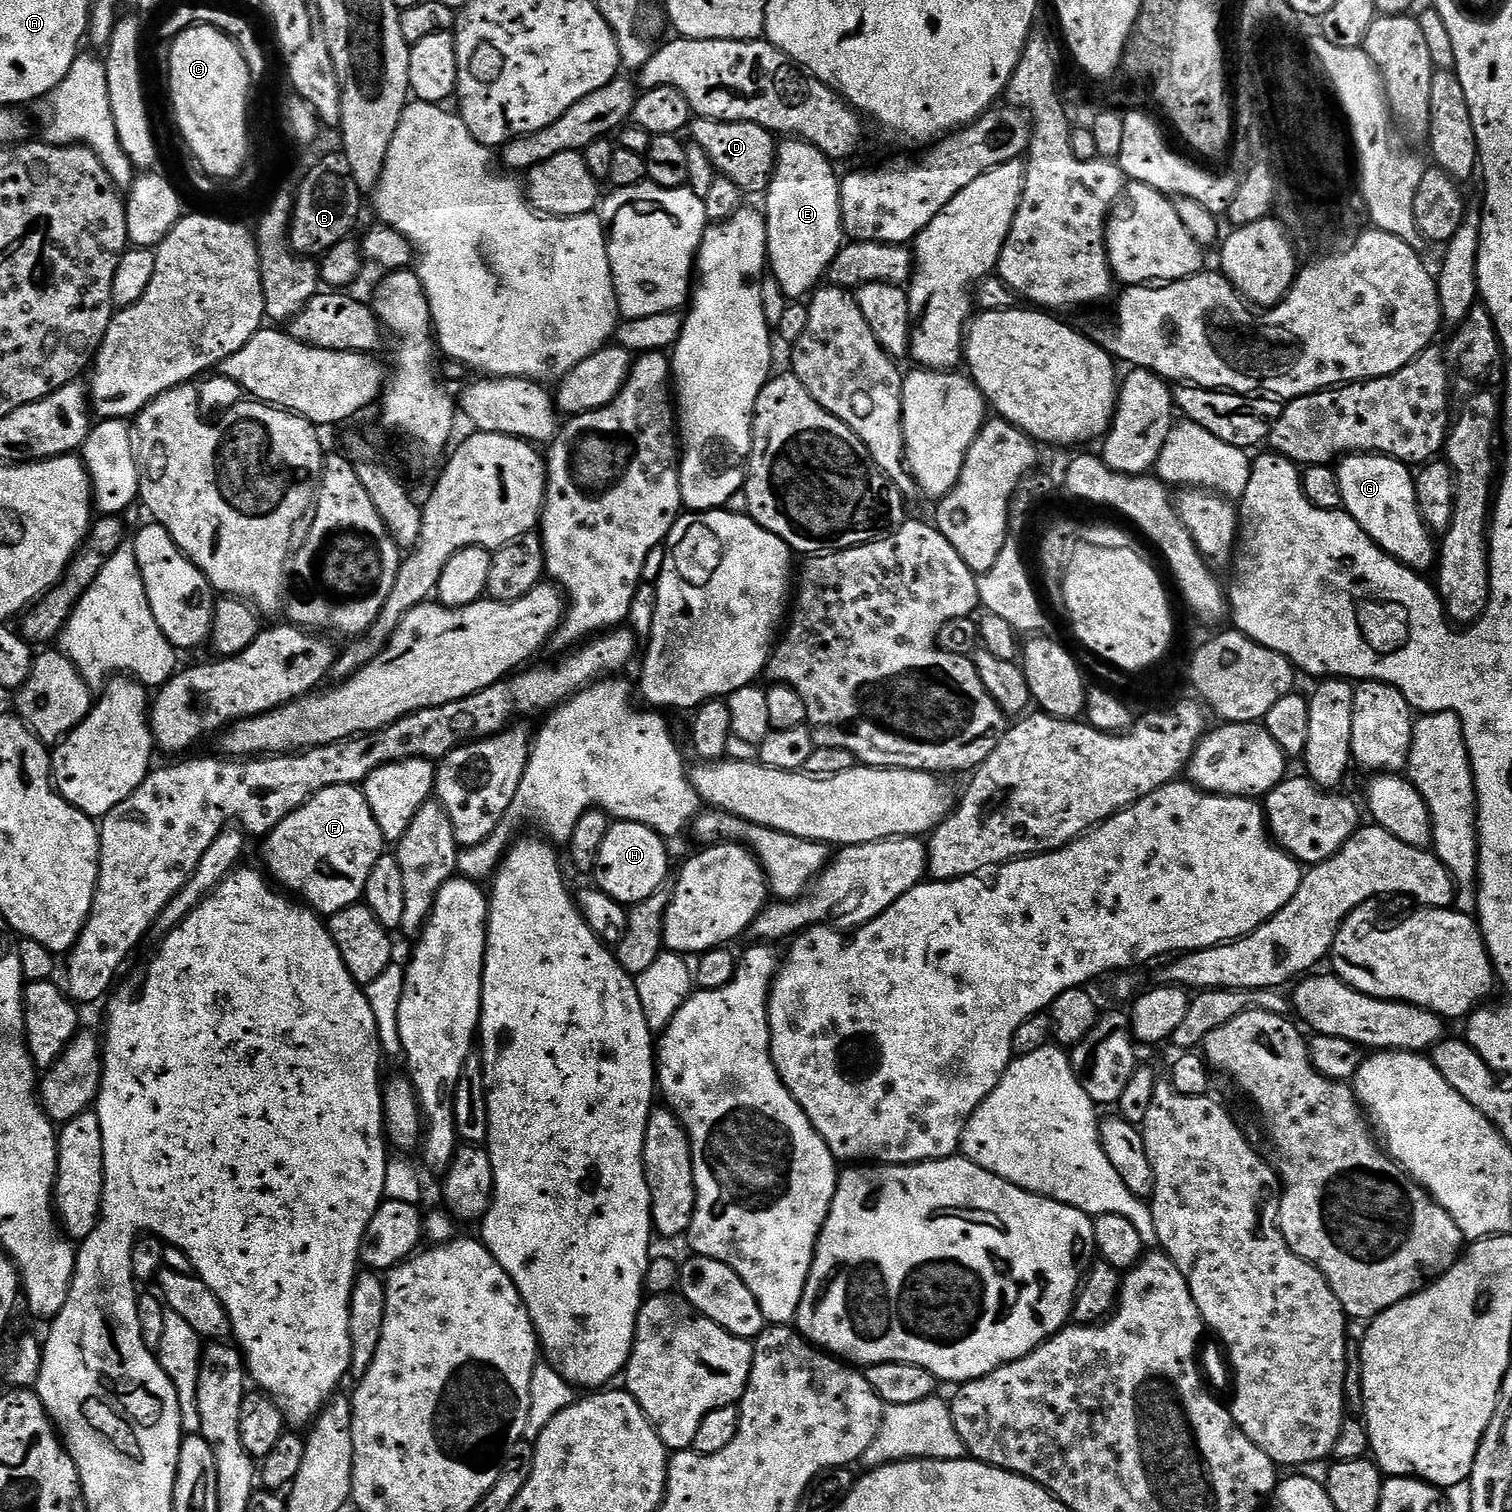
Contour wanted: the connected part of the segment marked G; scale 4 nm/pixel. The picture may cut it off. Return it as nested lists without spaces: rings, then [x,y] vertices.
[[[1353,454],[1343,457],[1339,461],[1336,473],[1338,474],[1338,482],[1342,486],[1343,511],[1352,516],[1354,522],[1358,522],[1358,526],[1362,526],[1362,530],[1381,550],[1399,560],[1407,568],[1421,574],[1427,573],[1427,568],[1431,564],[1433,567],[1437,563],[1438,544],[1433,533],[1428,531],[1420,508],[1416,504],[1416,481],[1413,469],[1409,465],[1379,454]]]

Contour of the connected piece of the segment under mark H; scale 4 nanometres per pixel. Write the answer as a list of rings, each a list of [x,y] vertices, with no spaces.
[[[629,820],[613,823],[602,842],[602,850],[596,855],[595,887],[625,906],[650,898],[650,894],[661,891],[663,884],[660,883],[668,876],[668,848],[664,844],[667,844],[665,837],[644,824]]]

